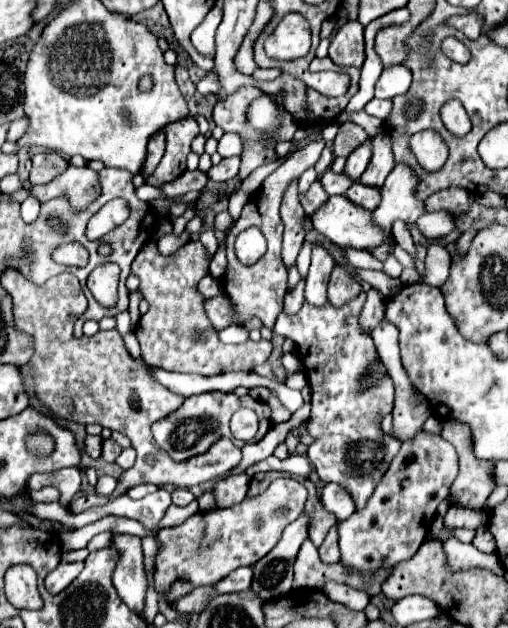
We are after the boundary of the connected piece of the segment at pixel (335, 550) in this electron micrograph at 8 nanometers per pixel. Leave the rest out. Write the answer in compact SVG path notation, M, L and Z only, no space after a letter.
M334 524L324 540L324 544L320 546L320 558L326 564L338 562L340 560L340 548L338 548L338 524Z

